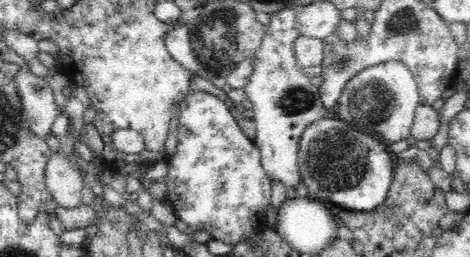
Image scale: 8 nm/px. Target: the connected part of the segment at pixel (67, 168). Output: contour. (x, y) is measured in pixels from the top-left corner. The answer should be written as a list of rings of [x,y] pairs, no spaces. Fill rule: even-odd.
[[[58,150],[49,155],[45,184],[57,206],[73,209],[82,204],[83,177],[76,164],[64,152]]]

